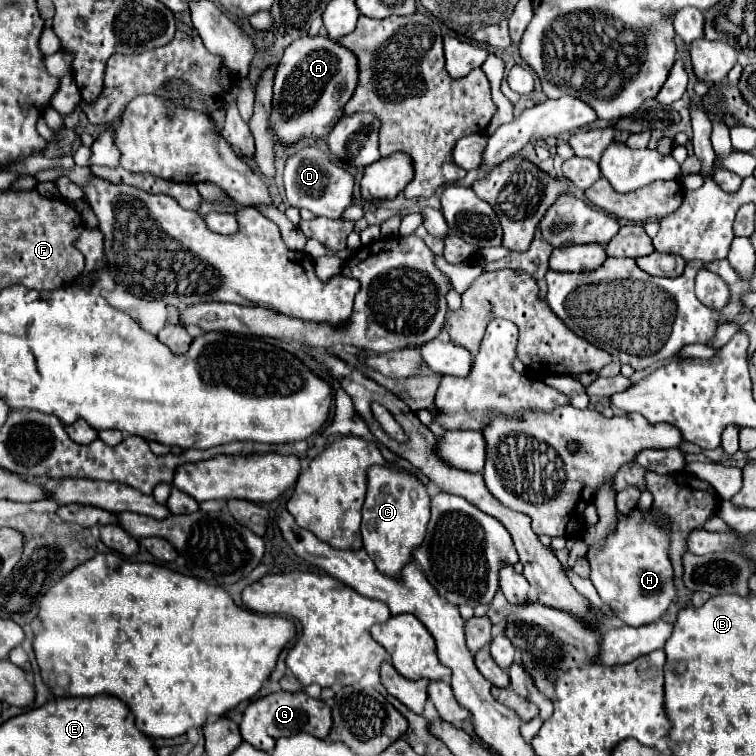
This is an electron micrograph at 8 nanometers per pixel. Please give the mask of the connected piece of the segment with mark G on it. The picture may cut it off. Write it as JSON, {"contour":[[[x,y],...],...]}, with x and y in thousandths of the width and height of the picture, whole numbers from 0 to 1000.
{"contour":[[[368,914],[354,922],[339,925],[325,935],[325,940],[320,946],[320,956],[317,956],[317,972],[325,983],[331,983],[352,996],[360,996],[365,978],[370,978],[370,975],[381,975],[381,972],[392,972],[392,970],[410,970],[421,978],[431,978],[437,970],[437,962],[439,962],[437,935],[426,925],[413,925],[402,914],[394,914],[394,917]]]}

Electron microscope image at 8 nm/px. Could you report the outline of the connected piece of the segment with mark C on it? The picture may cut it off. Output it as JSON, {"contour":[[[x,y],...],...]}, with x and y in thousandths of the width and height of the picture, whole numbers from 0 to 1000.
{"contour":[[[519,615],[519,618],[489,618],[487,623],[487,655],[479,671],[479,713],[481,726],[497,745],[497,753],[519,766],[532,763],[534,747],[545,742],[545,731],[563,708],[569,687],[569,657],[563,644],[550,628]]]}

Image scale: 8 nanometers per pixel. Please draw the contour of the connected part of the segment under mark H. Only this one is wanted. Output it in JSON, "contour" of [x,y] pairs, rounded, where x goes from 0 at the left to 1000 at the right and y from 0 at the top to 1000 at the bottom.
{"contour":[[[839,673],[831,684],[817,681],[817,687],[817,700],[802,713],[802,721],[796,726],[780,724],[778,729],[775,739],[783,750],[780,769],[815,816],[828,827],[844,829],[873,819],[894,787],[889,747],[884,739],[886,708],[881,694],[868,692],[862,676],[847,679]]]}

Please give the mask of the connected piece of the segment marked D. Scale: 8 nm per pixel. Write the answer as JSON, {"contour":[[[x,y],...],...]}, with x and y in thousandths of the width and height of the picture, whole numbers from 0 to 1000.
{"contour":[[[399,194],[389,205],[378,210],[376,224],[376,247],[378,247],[378,266],[386,274],[407,276],[421,287],[434,290],[450,290],[452,282],[466,269],[466,253],[468,253],[468,234],[458,224],[439,216],[437,205],[431,200],[423,200],[421,194]]]}

